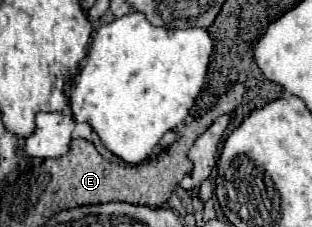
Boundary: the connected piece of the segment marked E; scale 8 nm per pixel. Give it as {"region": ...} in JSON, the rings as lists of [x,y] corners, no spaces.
{"region":[[[231,86],[227,94],[217,102],[213,110],[203,114],[201,118],[195,118],[189,124],[183,124],[177,130],[177,142],[173,142],[167,150],[163,150],[157,158],[139,162],[135,166],[125,162],[109,162],[105,160],[93,142],[87,142],[85,138],[77,138],[71,142],[71,152],[53,160],[53,182],[63,186],[63,210],[83,206],[83,204],[101,204],[101,202],[131,202],[131,204],[143,204],[151,208],[159,208],[167,202],[179,180],[189,174],[193,168],[187,152],[193,146],[193,142],[225,112],[231,112],[239,100],[241,100],[243,88]]]}

